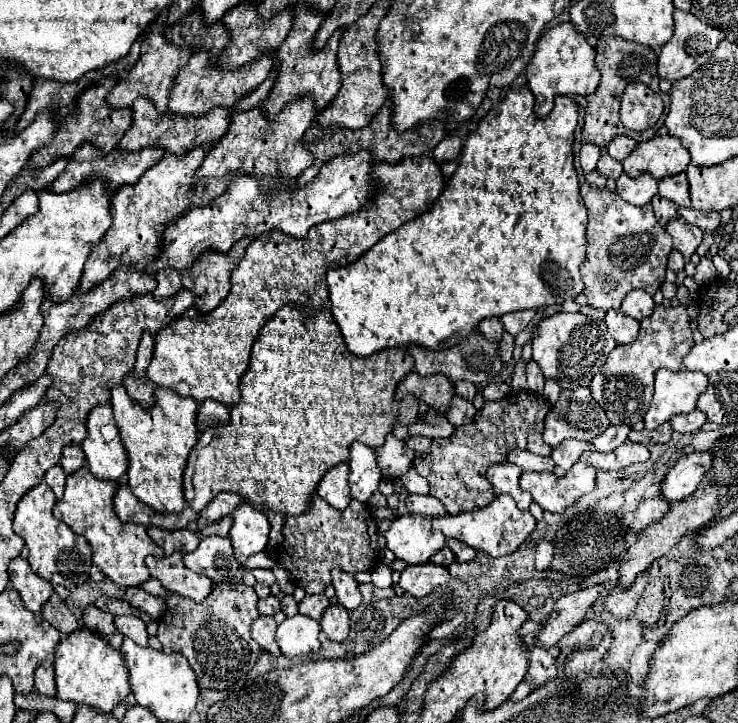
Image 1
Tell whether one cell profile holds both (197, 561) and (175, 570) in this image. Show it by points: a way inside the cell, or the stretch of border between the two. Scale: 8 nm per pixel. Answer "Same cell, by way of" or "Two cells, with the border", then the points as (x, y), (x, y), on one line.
Two cells, with the border (184, 554), (183, 561), (185, 567), (193, 571), (193, 573), (198, 573), (199, 575), (209, 577), (211, 581), (214, 581), (214, 584)

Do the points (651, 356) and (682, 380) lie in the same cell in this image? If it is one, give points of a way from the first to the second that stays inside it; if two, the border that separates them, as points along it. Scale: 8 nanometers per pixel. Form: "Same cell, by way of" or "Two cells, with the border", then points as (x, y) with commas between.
Two cells, with the border (643, 421), (654, 395), (655, 373), (662, 368), (667, 368), (669, 371), (677, 373), (683, 367)

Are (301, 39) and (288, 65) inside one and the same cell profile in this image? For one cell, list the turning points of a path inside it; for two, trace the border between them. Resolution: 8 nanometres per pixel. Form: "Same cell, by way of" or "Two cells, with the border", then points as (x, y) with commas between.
Same cell, by way of (294, 51)

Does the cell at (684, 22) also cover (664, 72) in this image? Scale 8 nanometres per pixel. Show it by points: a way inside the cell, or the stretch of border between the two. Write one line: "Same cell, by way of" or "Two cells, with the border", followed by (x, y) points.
Same cell, by way of (671, 68)

